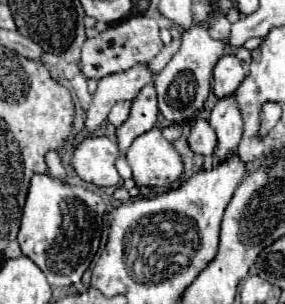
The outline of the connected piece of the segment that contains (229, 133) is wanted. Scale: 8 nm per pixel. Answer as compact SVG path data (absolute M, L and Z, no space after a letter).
M235 95L221 97L215 103L209 115L209 123L215 127L219 141L215 149L215 161L223 161L229 157L229 153L233 153L233 149L237 149L237 143L243 135L243 115L239 111Z

